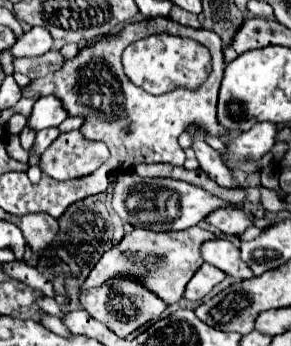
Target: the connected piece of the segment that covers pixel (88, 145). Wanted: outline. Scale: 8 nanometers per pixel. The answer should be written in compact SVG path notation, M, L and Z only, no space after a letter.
M80 130L60 134L40 158L40 168L54 180L82 178L98 170L110 152L104 144L86 140Z

